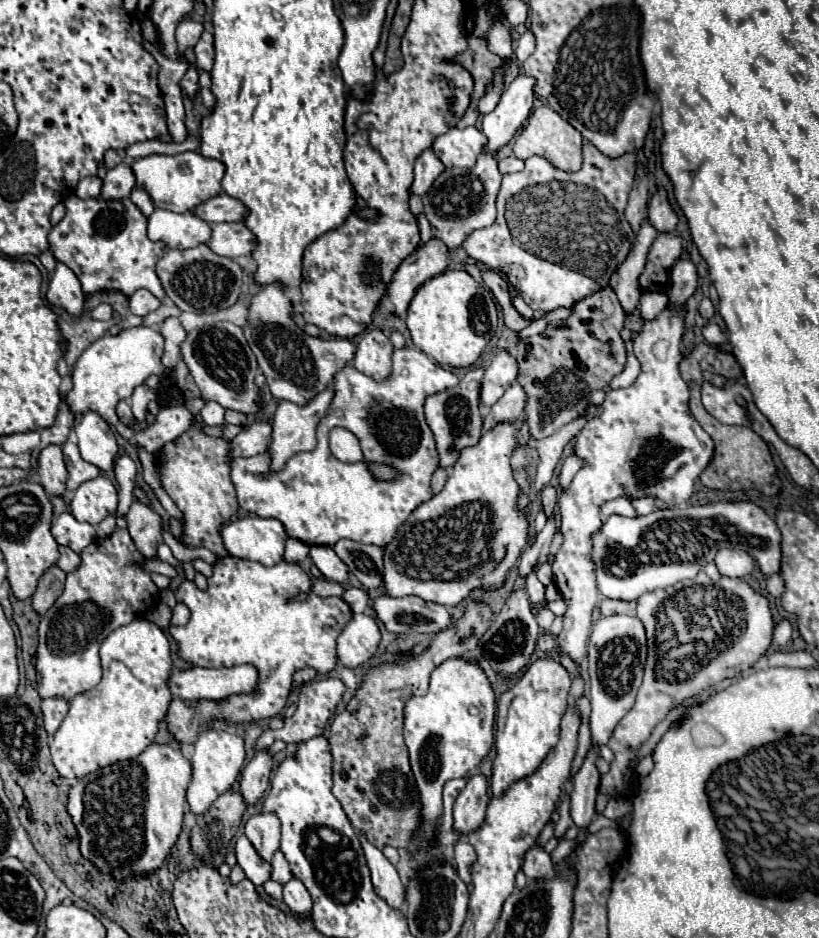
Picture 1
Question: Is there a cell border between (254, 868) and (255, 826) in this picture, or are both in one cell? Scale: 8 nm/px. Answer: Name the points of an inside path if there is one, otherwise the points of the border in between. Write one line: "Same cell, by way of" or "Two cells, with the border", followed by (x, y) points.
Two cells, with the border (244, 835), (251, 841), (255, 850), (261, 855), (261, 858), (270, 862)

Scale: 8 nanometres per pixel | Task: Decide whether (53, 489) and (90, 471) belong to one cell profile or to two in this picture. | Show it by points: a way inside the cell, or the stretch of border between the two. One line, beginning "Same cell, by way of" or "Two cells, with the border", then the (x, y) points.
Two cells, with the border (62, 446), (65, 466), (67, 467), (68, 472), (68, 480), (66, 483), (67, 494)

